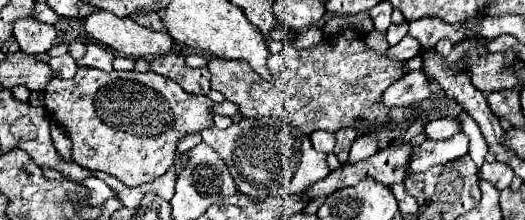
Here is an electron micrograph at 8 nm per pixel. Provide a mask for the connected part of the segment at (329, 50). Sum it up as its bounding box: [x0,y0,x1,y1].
[208,26,414,134]

